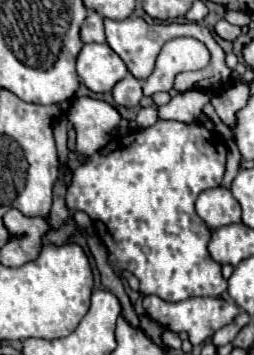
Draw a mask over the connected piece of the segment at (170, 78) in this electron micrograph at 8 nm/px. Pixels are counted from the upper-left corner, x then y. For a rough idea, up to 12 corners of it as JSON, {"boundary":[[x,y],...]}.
{"boundary":[[172,38],[144,80],[146,96],[168,92],[182,70],[200,70],[210,52],[196,38]]}

